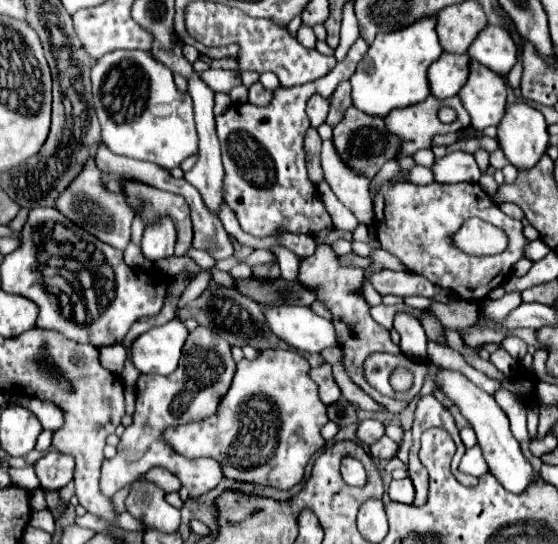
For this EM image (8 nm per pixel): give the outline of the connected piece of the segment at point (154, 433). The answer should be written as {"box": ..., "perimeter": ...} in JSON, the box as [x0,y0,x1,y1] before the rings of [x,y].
{"box":[100,325,236,497],"perimeter":[[[198,325],[194,331],[188,333],[180,357],[180,365],[172,375],[140,375],[136,383],[134,421],[122,433],[120,443],[116,447],[118,453],[112,459],[104,461],[102,465],[100,493],[112,497],[116,491],[130,485],[152,467],[164,467],[172,471],[190,491],[190,497],[198,497],[212,491],[222,479],[220,463],[216,463],[214,459],[180,457],[166,445],[162,433],[170,425],[184,425],[214,415],[218,403],[222,401],[224,393],[232,383],[234,373],[236,373],[236,363],[232,359],[230,343],[224,337],[216,335],[212,329]]]}

